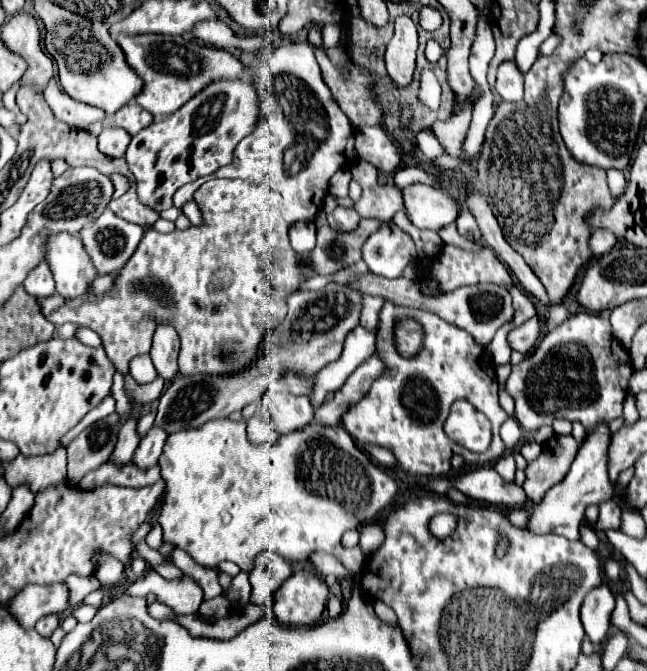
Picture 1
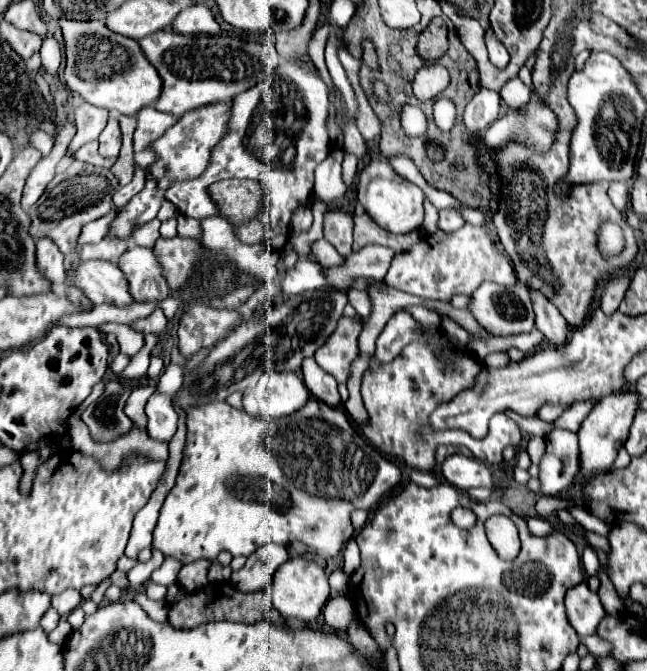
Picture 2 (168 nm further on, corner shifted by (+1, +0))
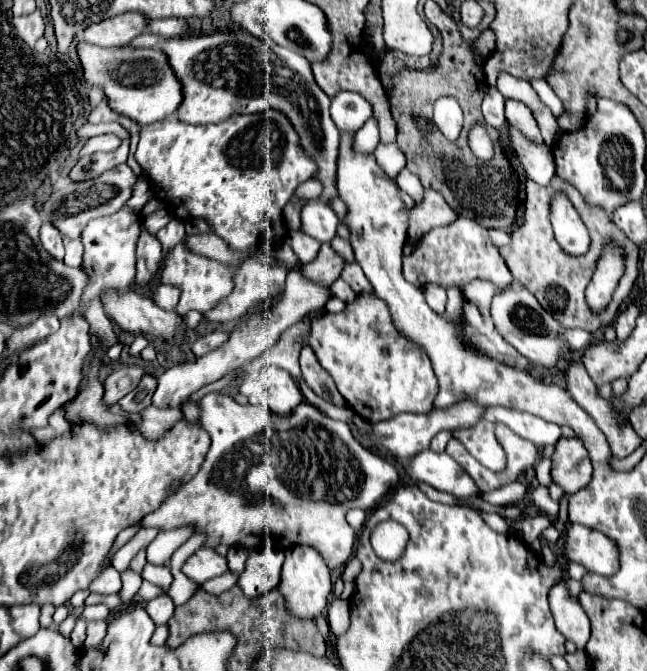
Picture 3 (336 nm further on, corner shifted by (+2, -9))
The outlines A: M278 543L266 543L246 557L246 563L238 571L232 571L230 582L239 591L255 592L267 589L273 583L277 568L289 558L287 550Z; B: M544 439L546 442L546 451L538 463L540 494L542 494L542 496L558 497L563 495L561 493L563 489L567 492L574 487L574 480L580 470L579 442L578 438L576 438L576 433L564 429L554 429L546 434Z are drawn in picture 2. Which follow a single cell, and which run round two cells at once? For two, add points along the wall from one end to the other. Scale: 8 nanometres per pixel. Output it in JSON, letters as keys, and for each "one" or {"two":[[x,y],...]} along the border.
{"A":"one","B":"one"}

